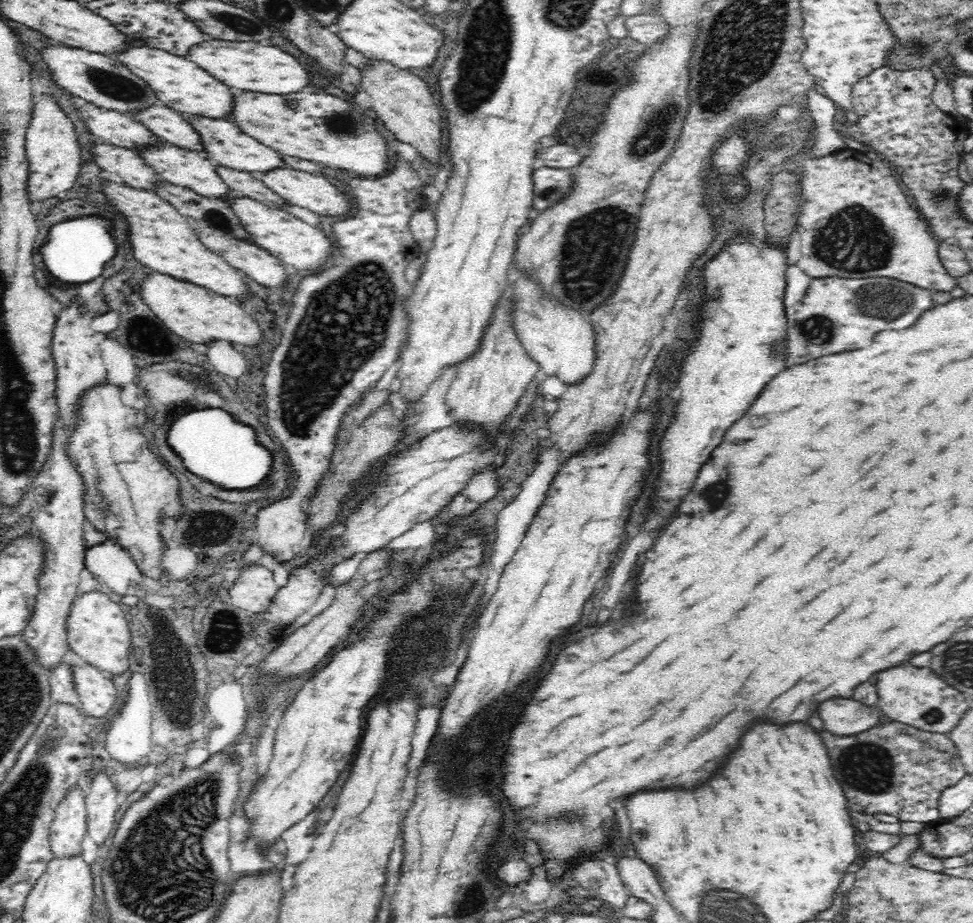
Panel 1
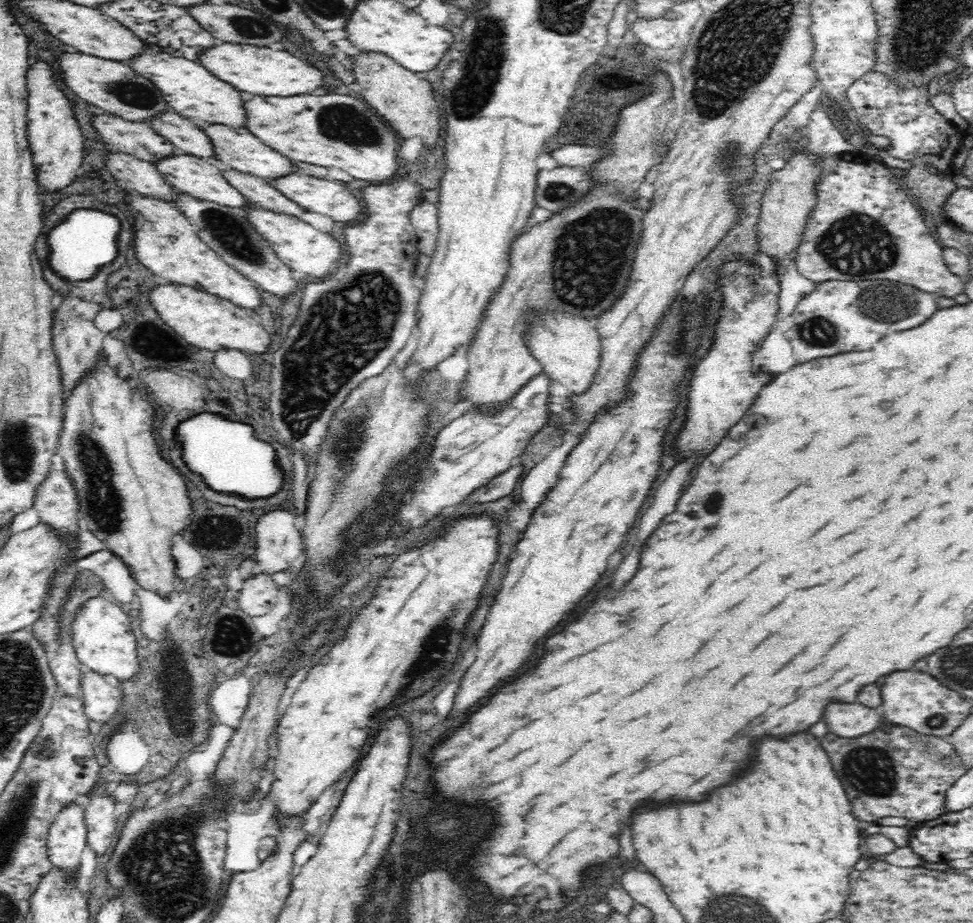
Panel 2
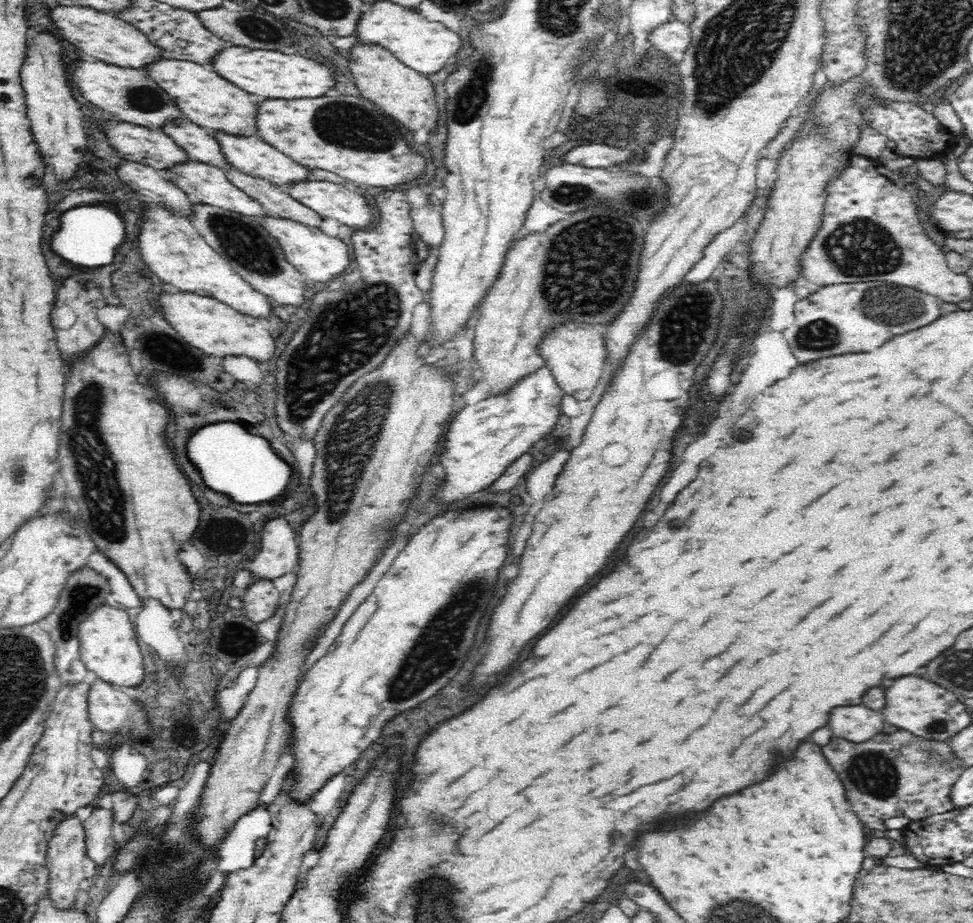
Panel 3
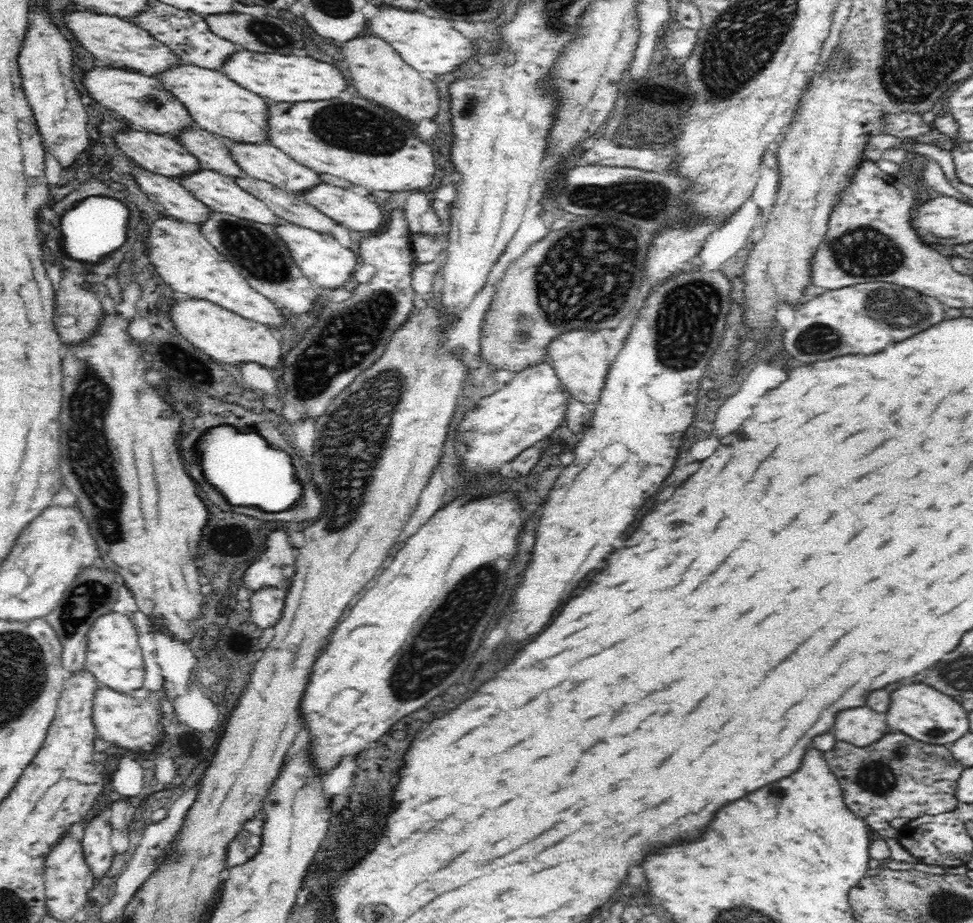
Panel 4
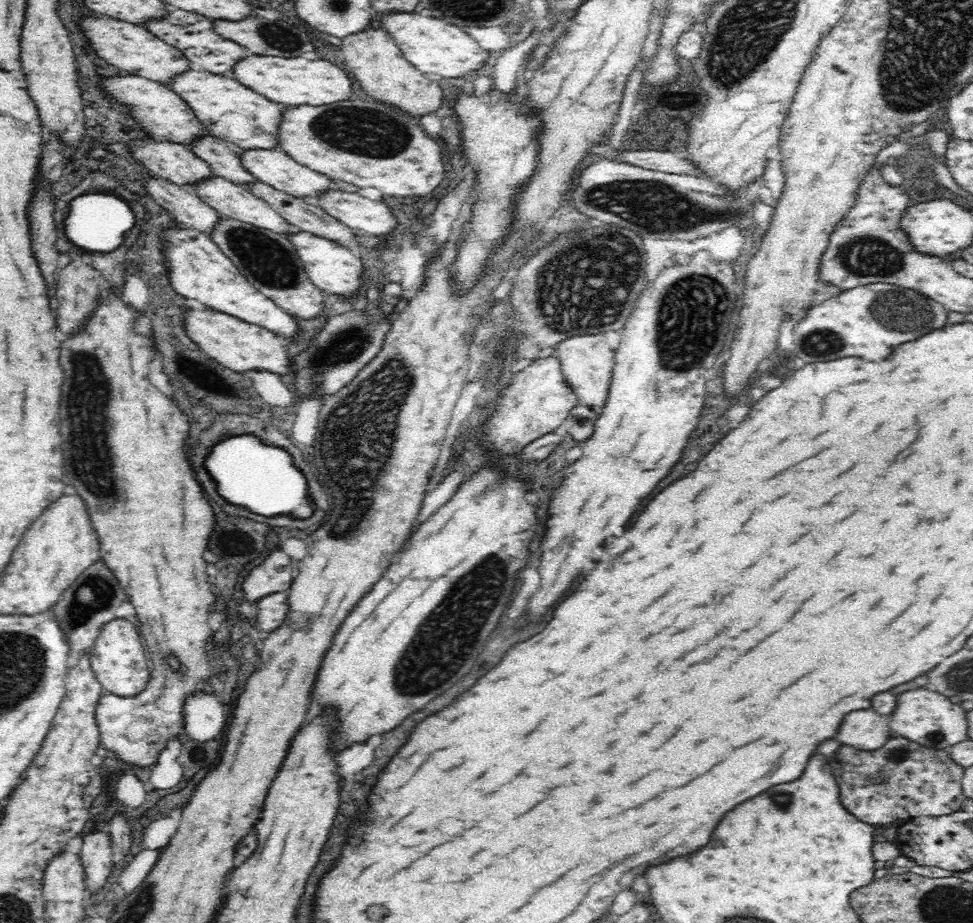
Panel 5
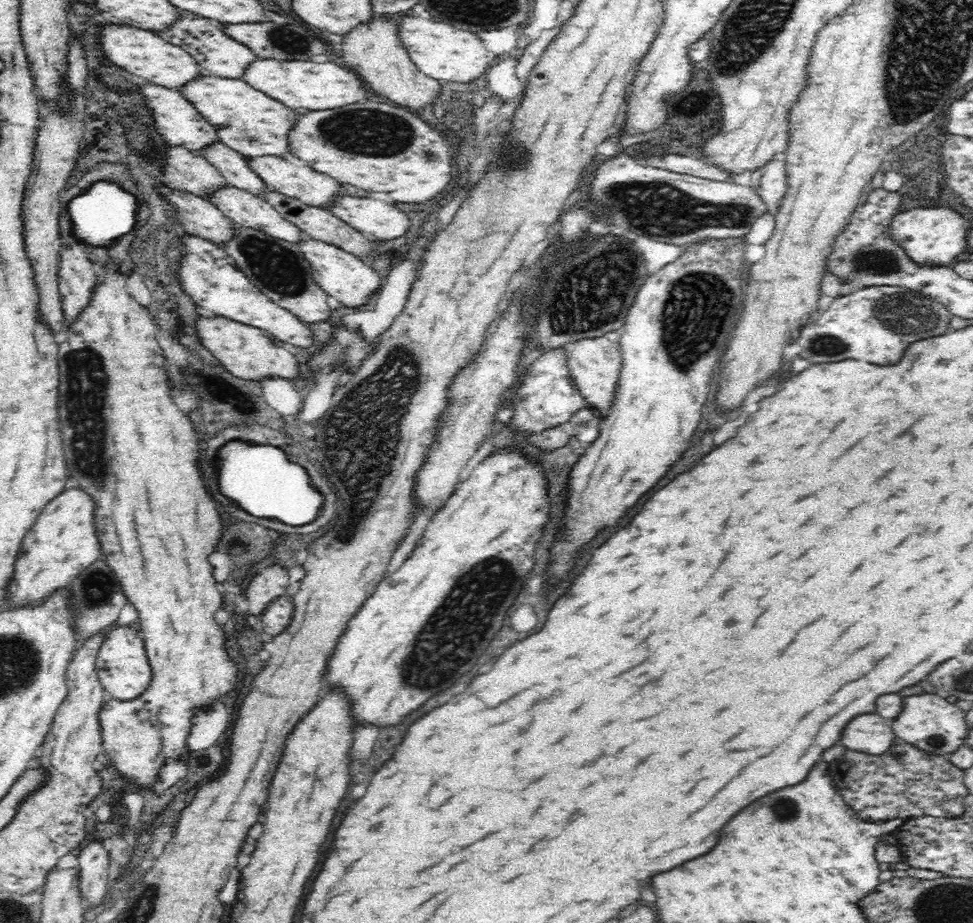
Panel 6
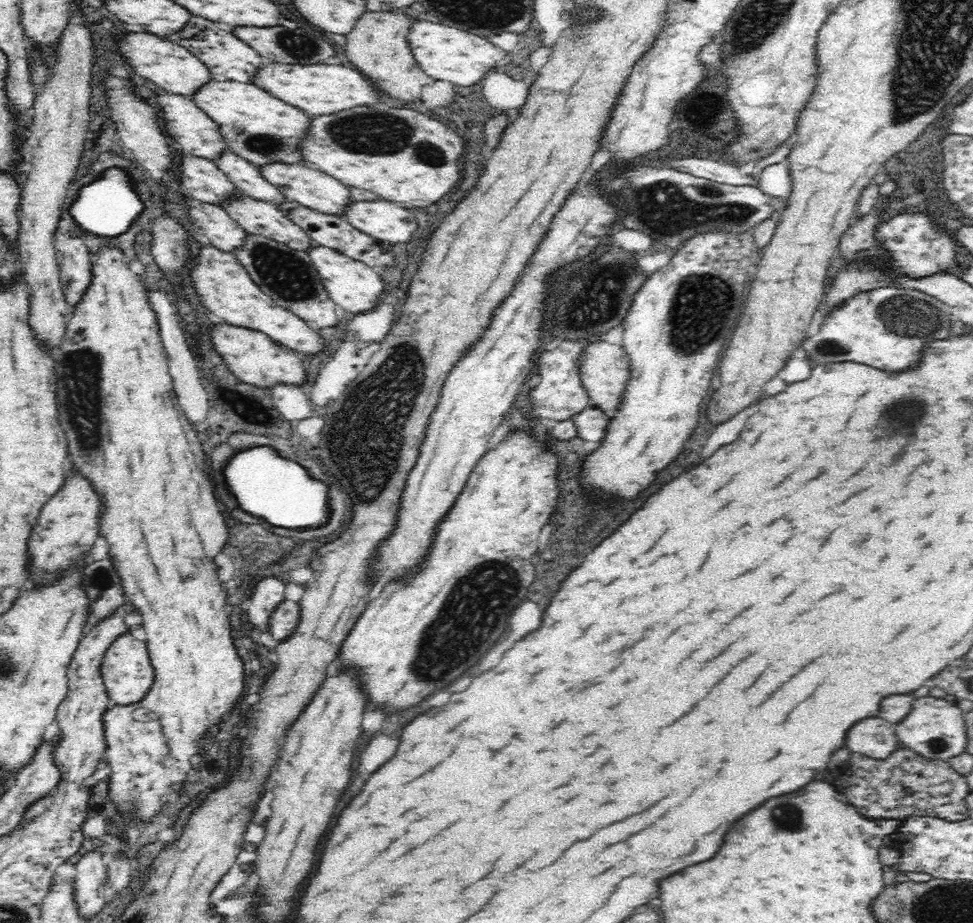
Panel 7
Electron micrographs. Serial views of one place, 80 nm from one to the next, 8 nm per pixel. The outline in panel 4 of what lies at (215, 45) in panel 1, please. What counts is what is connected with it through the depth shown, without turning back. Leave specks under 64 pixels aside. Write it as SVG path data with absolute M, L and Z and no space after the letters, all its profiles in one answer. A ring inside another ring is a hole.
M244 49L244 52L234 54L221 72L273 103L324 102L338 98L348 88L346 78L342 78L336 66L306 56L262 54Z

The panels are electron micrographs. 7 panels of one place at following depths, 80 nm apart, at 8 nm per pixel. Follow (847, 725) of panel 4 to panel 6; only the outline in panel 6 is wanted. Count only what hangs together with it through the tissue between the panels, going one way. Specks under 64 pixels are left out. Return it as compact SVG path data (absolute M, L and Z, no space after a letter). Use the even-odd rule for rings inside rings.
M868 714L848 724L842 736L842 744L866 755L883 756L896 744L896 734L890 720L878 714Z

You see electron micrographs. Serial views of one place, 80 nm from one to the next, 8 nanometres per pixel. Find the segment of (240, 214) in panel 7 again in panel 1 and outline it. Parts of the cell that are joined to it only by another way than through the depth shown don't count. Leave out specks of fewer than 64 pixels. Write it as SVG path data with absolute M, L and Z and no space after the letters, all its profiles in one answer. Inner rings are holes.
M167 143L166 146L158 146L158 148L151 148L150 146L140 156L156 171L159 180L164 183L174 184L180 188L187 188L193 194L199 194L206 198L215 198L226 203L230 202L230 198L236 197L233 190L218 175L216 164L201 153L184 150Z

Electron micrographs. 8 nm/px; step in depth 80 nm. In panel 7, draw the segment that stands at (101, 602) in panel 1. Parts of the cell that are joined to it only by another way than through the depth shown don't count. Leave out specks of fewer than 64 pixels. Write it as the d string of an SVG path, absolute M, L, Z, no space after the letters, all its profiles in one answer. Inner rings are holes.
M131 633L124 634L108 652L104 654L102 662L103 684L106 685L108 696L111 698L112 705L131 706L138 704L150 692L152 684L155 682L155 668L150 660L150 653L146 642L134 638Z

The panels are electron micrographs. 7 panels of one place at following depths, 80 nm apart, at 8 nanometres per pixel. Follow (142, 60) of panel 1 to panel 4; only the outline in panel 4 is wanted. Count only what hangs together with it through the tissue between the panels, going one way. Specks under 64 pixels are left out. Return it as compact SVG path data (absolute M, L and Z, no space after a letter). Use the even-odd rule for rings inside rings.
M184 63L159 78L184 103L197 128L228 138L231 143L270 144L272 102L240 86L224 72Z

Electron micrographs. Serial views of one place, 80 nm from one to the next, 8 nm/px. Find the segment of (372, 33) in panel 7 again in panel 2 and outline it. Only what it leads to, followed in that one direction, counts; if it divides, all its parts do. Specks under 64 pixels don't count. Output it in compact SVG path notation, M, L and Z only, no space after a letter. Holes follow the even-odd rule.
M361 51L351 59L354 63L352 72L362 98L366 99L380 115L384 115L398 136L404 140L419 136L423 144L434 146L440 137L441 102L436 102L430 82L419 73L396 63L396 60L383 52Z

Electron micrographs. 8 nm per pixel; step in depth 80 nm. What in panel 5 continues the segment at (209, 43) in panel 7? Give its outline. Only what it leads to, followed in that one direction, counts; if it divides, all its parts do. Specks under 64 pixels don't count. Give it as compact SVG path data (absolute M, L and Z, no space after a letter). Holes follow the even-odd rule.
M170 6L170 8L171 12L164 20L148 22L148 24L143 26L148 28L157 37L160 37L160 40L182 49L186 57L192 62L192 69L194 71L231 76L236 64L251 55L251 52L245 46L225 39L222 35L218 34L216 29L214 29L214 19L182 11L174 6Z

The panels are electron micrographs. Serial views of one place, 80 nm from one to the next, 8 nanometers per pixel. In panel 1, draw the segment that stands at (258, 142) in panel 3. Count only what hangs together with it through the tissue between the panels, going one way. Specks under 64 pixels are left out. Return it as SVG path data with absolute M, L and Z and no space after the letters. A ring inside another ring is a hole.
M188 116L188 121L194 125L202 137L204 145L206 145L204 155L216 165L255 175L268 174L268 172L274 172L274 170L285 167L284 160L282 160L279 152L242 131L235 122L212 120L201 118L201 116Z

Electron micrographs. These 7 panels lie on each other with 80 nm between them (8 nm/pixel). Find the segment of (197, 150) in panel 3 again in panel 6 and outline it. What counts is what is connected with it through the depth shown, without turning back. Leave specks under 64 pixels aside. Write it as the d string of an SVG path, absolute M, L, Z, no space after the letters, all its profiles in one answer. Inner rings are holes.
M216 142L212 148L201 154L226 177L228 186L242 189L254 196L262 197L272 190L250 167L248 159L239 152L228 148L228 145Z

